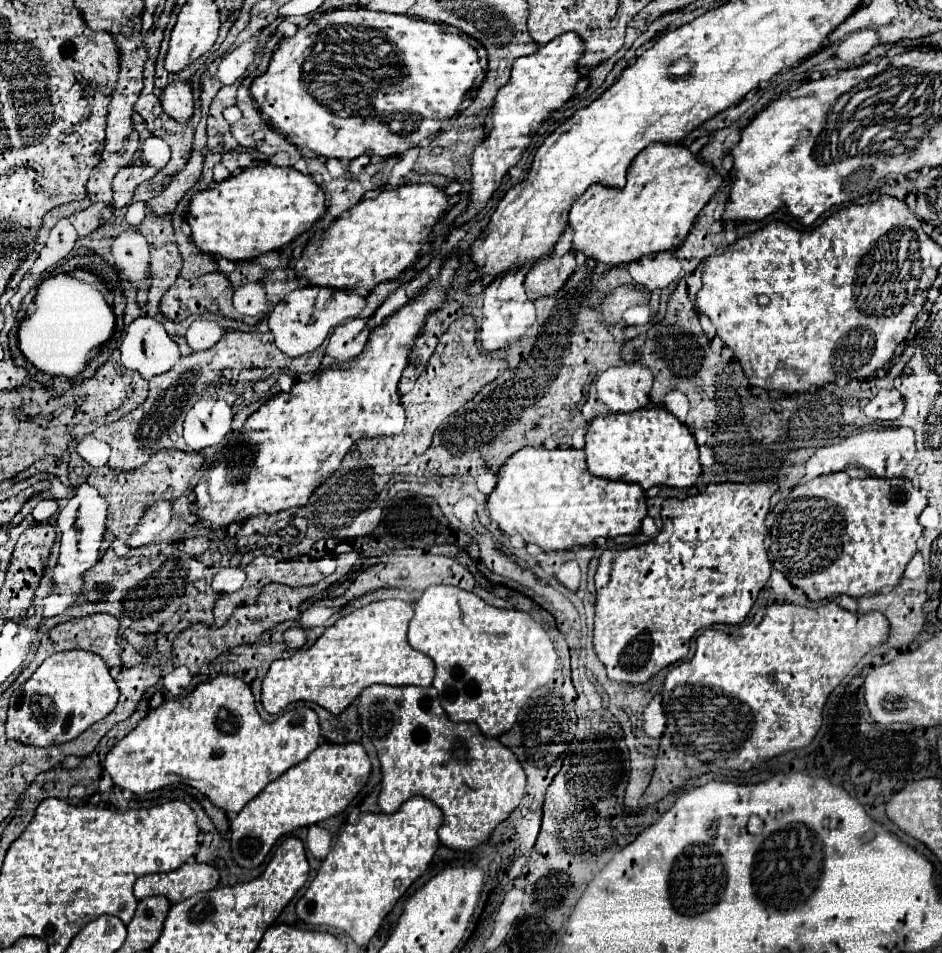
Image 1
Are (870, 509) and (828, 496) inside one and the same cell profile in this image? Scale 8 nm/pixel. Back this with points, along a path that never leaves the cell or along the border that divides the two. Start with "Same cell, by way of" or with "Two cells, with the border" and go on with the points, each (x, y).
Same cell, by way of (870, 510), (857, 513), (851, 504)

